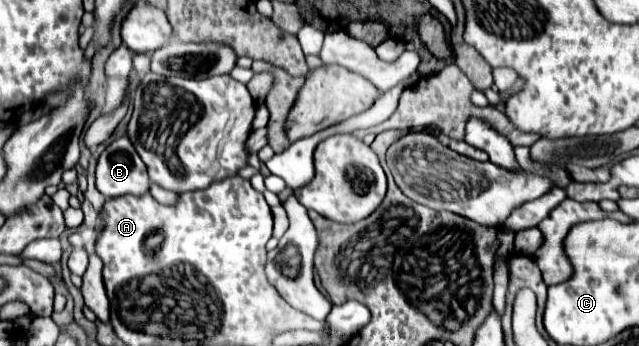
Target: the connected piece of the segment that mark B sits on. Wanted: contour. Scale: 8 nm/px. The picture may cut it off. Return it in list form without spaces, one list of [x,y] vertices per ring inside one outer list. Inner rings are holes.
[[[127,137],[113,141],[97,163],[97,189],[107,197],[149,193],[145,163]]]

